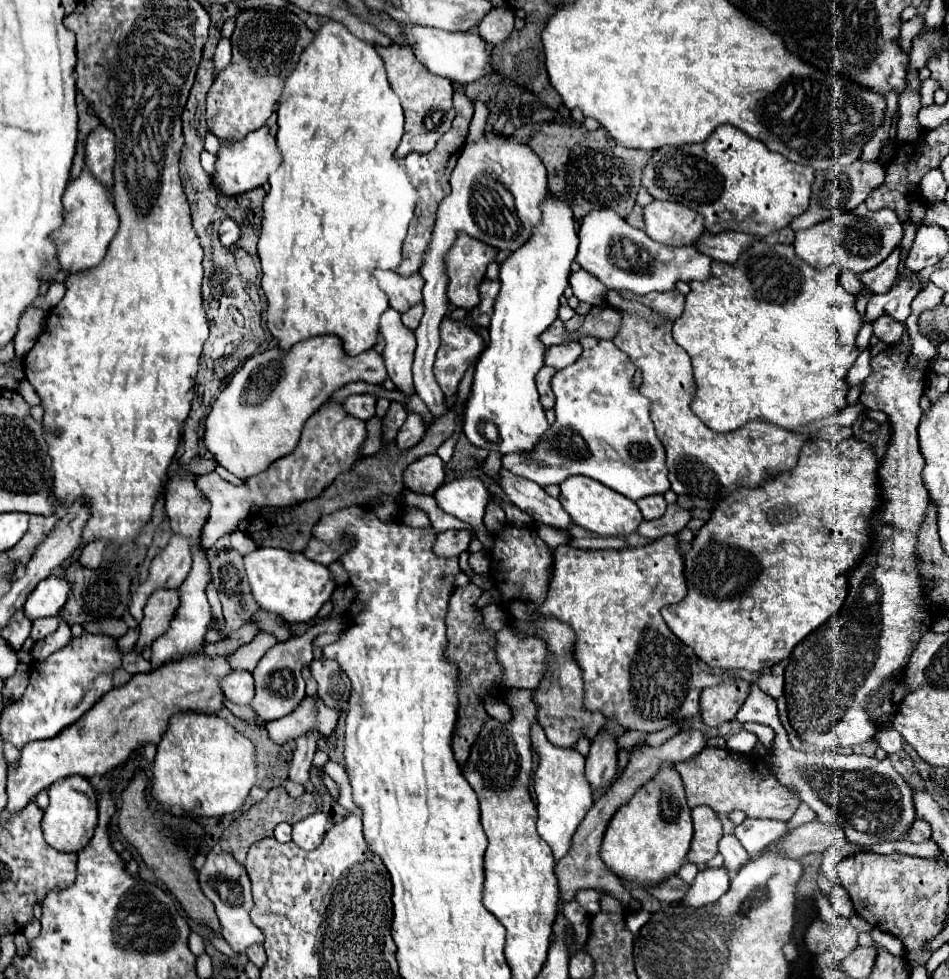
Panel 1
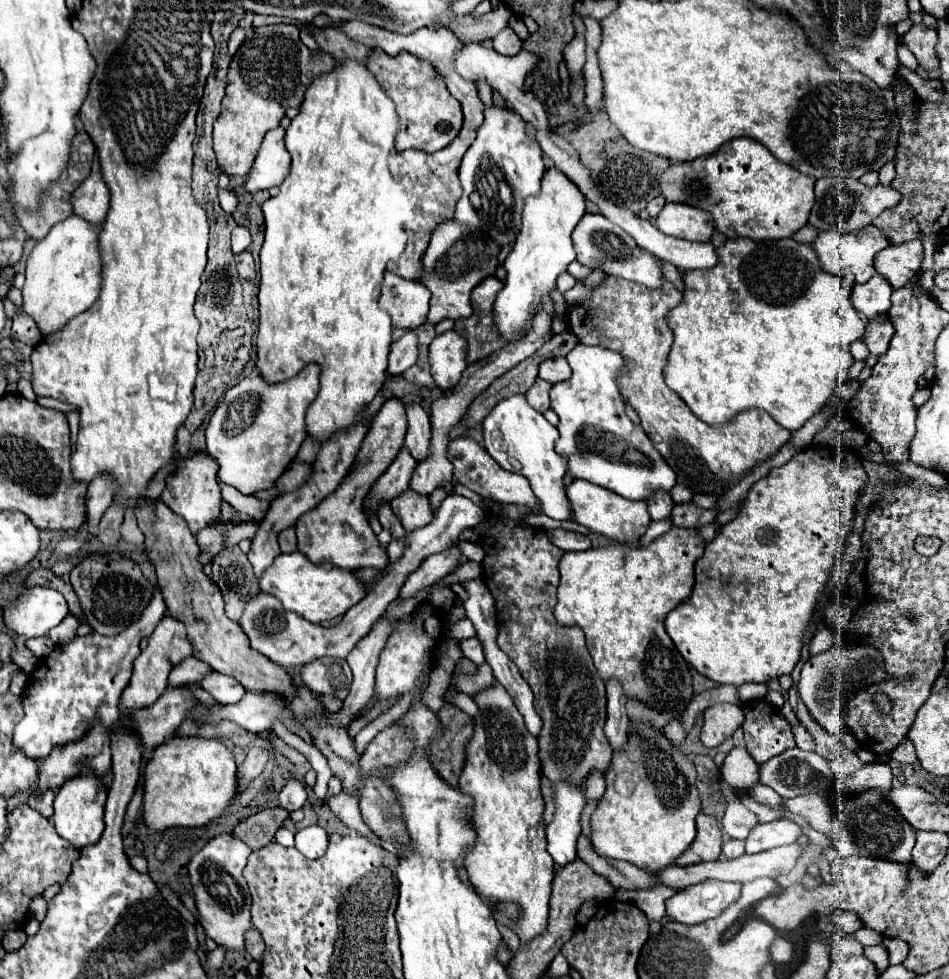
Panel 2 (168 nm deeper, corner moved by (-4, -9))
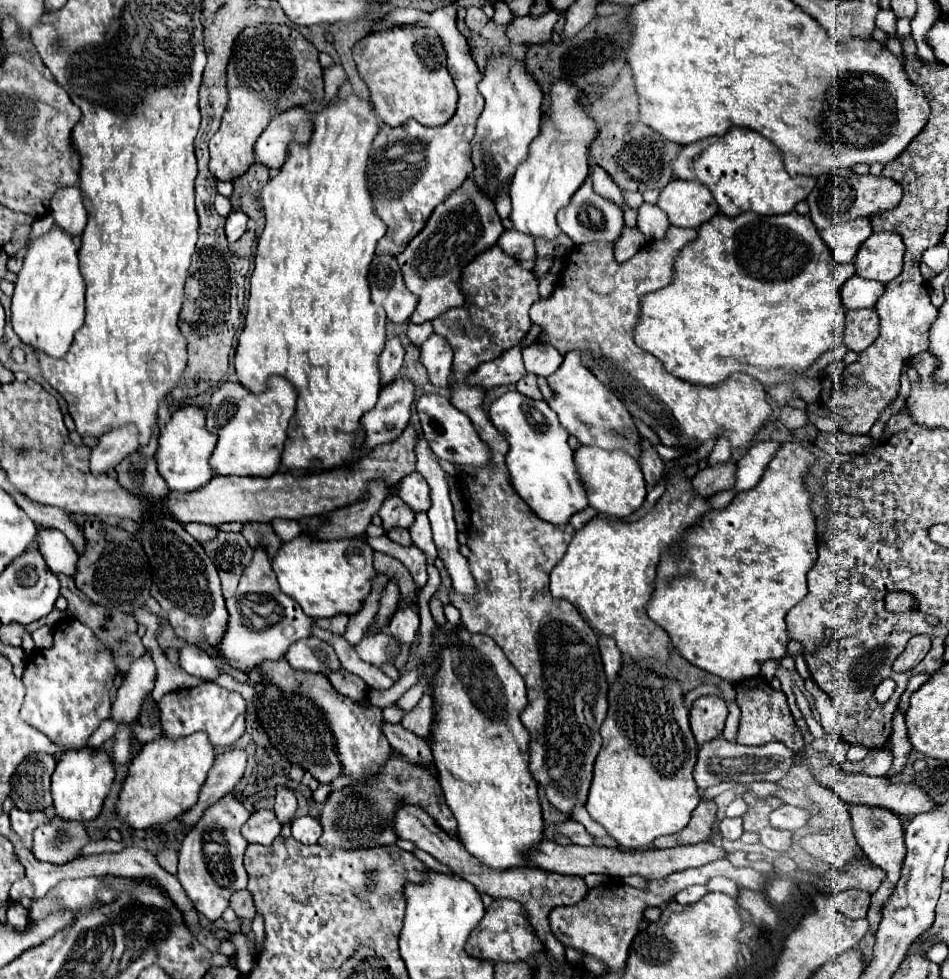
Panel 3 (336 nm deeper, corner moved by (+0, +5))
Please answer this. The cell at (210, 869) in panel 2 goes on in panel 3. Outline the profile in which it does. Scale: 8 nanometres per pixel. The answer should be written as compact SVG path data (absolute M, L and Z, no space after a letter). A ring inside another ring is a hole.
M228 793L228 797L220 799L216 805L206 809L202 819L192 827L192 831L184 837L180 849L178 863L178 881L194 903L196 911L202 913L208 921L216 921L230 907L232 893L246 889L246 869L242 865L242 857L248 841L242 837L240 829L248 821L250 811Z

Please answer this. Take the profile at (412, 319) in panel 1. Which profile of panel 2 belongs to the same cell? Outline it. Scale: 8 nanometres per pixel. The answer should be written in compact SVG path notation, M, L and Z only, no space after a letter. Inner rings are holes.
M406 331L400 339L396 339L390 347L388 355L388 373L390 375L402 375L406 369L410 369L418 359L418 337L414 331Z

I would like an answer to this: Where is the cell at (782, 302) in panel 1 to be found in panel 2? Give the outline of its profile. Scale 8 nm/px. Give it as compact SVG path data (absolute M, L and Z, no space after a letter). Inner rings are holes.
M734 237L728 239L724 245L716 247L716 251L720 251L720 263L716 263L716 267L712 269L696 269L696 271L686 271L684 273L684 299L678 307L674 307L668 313L668 325L674 333L674 343L668 355L668 365L664 367L664 379L666 385L676 391L692 409L692 413L710 423L710 425L720 425L730 421L734 415L748 411L748 409L764 409L770 413L770 417L780 423L782 427L796 431L800 429L814 413L818 413L822 407L827 404L832 393L836 391L838 383L846 379L846 371L848 367L854 363L852 355L850 355L850 345L864 333L864 321L860 319L860 315L854 311L852 301L850 301L851 291L856 283L846 277L836 277L836 275L828 275L824 271L820 271L820 263L816 259L816 255L812 255L812 245L808 243L798 243L792 237L786 239L776 239L776 241L752 241L752 239L742 239L742 237Z

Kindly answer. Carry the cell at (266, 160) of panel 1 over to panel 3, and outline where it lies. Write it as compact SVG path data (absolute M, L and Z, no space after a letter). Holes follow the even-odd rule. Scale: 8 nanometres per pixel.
M302 107L286 109L274 115L270 125L258 137L254 147L256 161L266 165L268 169L280 169L288 153L288 141L292 139L308 141L308 137L310 137L308 111L304 111Z

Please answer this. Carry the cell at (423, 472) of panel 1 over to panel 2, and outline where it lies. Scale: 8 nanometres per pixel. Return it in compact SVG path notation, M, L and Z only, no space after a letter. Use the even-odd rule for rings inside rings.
M408 489L400 497L396 497L390 503L390 507L406 531L416 531L432 521L428 497L424 499L424 495L418 495L412 489Z

